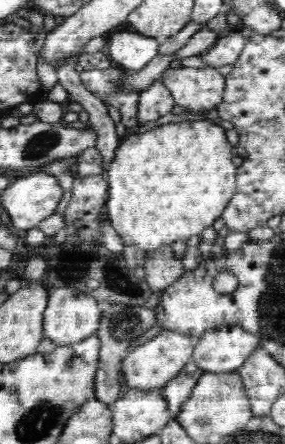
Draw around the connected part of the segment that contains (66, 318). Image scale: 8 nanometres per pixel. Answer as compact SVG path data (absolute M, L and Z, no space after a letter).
M75 286L50 289L45 337L65 344L85 338L96 327L98 309L100 303L90 294L76 290Z

